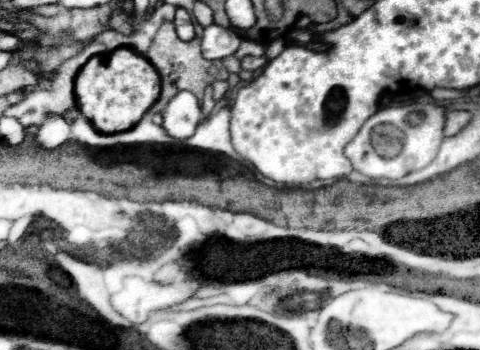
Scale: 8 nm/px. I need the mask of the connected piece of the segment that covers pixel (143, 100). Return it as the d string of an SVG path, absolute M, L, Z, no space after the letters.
M116 48L108 54L94 56L76 76L76 106L78 110L100 130L106 134L130 130L144 112L158 100L160 96L160 78L154 66L146 62L146 58L132 48Z

